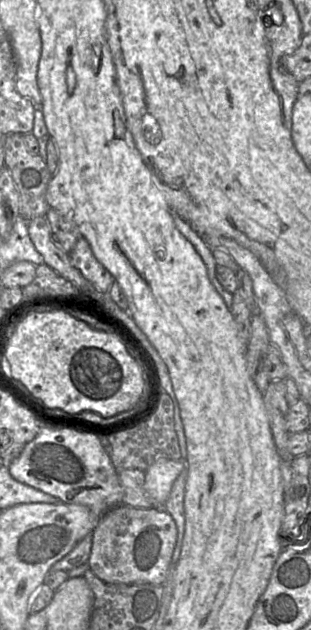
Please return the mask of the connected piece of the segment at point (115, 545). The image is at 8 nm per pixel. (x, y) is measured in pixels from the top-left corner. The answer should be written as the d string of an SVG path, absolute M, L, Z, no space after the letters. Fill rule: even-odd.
M120 504L106 511L93 531L93 544L88 559L90 570L108 584L164 585L177 541L177 526L163 507L137 508Z

